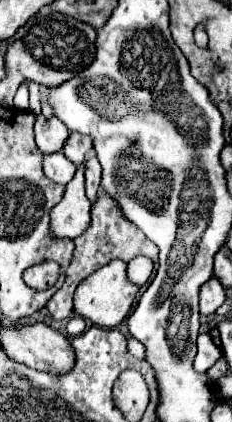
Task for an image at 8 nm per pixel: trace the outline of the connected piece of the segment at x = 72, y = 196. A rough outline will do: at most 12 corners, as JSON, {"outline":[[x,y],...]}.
{"outline":[[85,165],[51,211],[57,237],[75,239],[89,227]]}

